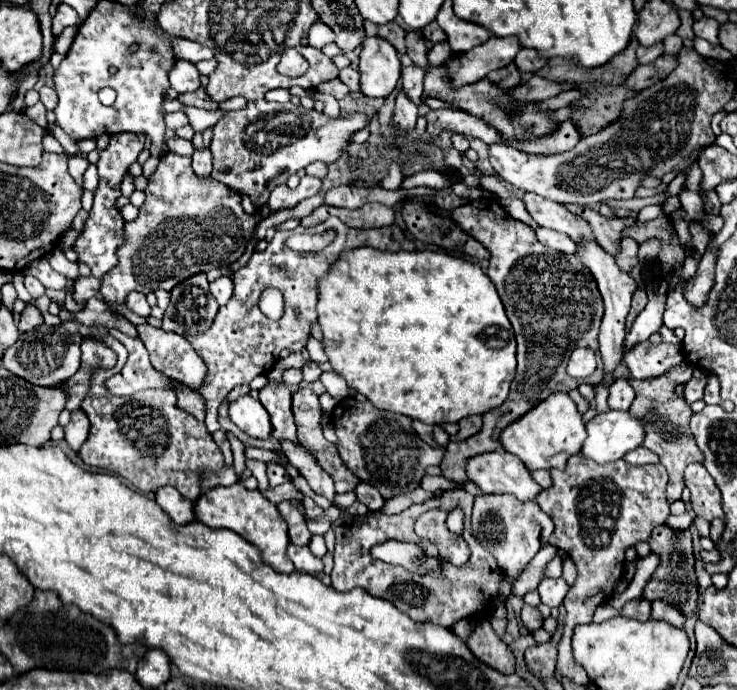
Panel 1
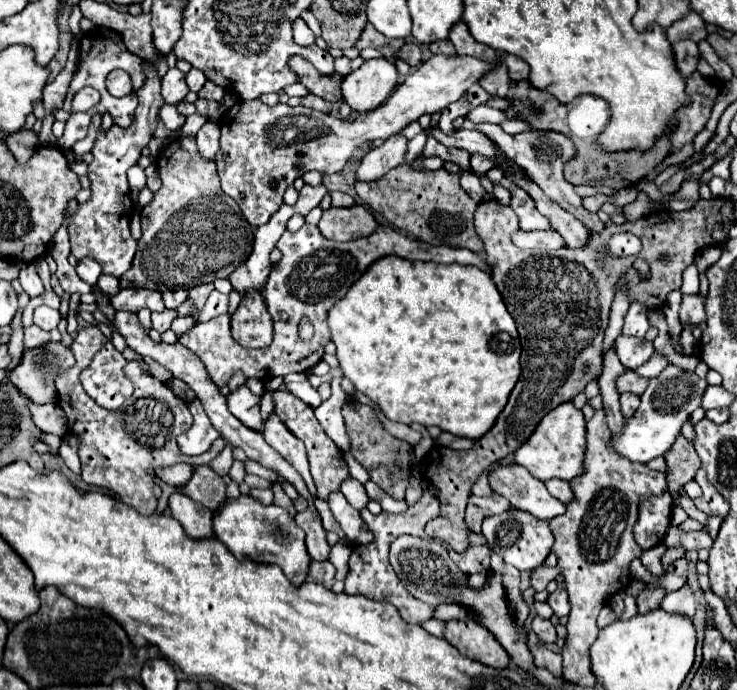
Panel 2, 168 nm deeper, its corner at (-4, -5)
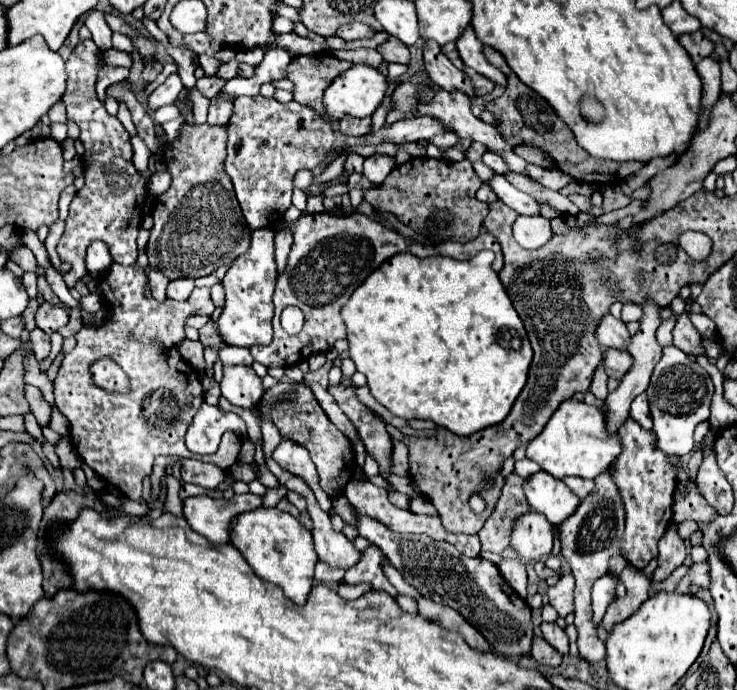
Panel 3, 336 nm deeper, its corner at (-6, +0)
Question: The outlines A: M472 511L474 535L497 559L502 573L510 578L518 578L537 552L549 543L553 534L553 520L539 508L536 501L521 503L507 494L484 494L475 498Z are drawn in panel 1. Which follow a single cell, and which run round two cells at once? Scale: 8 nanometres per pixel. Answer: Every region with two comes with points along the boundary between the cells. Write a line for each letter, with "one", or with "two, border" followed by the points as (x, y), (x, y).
A: one

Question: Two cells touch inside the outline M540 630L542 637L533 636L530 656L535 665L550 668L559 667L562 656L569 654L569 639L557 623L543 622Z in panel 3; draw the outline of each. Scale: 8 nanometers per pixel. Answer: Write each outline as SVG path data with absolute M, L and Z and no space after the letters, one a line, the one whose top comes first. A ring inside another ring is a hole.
M543 622L541 625L540 630L543 633L543 638L549 644L552 645L557 651L559 651L560 655L568 655L569 654L569 639L567 635L565 635L565 631L557 625L557 623L548 623Z
M533 636L530 656L535 665L556 668L562 663L562 655L543 636Z

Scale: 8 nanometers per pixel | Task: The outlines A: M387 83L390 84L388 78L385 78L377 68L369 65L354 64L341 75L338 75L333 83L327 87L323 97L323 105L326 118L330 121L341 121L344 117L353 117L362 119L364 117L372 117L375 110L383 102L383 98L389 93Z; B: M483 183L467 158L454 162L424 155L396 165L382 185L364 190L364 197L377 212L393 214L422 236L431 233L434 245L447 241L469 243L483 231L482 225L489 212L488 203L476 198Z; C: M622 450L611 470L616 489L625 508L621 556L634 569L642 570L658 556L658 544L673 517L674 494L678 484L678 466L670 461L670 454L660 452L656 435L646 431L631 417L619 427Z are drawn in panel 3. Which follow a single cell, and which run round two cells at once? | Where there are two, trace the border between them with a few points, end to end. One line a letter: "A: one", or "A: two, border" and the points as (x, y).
A: one
B: one
C: one

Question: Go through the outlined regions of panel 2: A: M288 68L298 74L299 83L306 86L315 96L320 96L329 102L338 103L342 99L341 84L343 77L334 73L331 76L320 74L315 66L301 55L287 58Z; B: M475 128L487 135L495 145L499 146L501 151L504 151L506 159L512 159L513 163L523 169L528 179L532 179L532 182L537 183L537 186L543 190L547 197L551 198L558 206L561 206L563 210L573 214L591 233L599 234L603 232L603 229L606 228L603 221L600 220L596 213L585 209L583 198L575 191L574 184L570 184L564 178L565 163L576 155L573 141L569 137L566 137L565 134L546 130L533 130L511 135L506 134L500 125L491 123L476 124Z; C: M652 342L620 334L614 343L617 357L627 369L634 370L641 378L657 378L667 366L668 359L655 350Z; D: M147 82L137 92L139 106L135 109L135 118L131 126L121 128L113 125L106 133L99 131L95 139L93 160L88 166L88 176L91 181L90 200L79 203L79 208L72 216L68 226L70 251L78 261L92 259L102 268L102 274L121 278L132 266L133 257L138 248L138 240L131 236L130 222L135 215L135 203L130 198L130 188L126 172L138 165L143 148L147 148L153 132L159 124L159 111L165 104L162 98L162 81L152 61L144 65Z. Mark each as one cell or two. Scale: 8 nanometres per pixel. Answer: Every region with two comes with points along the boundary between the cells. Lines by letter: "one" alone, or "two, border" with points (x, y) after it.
A: one
B: one
C: two, border (655, 350), (647, 361), (634, 370)
D: one

